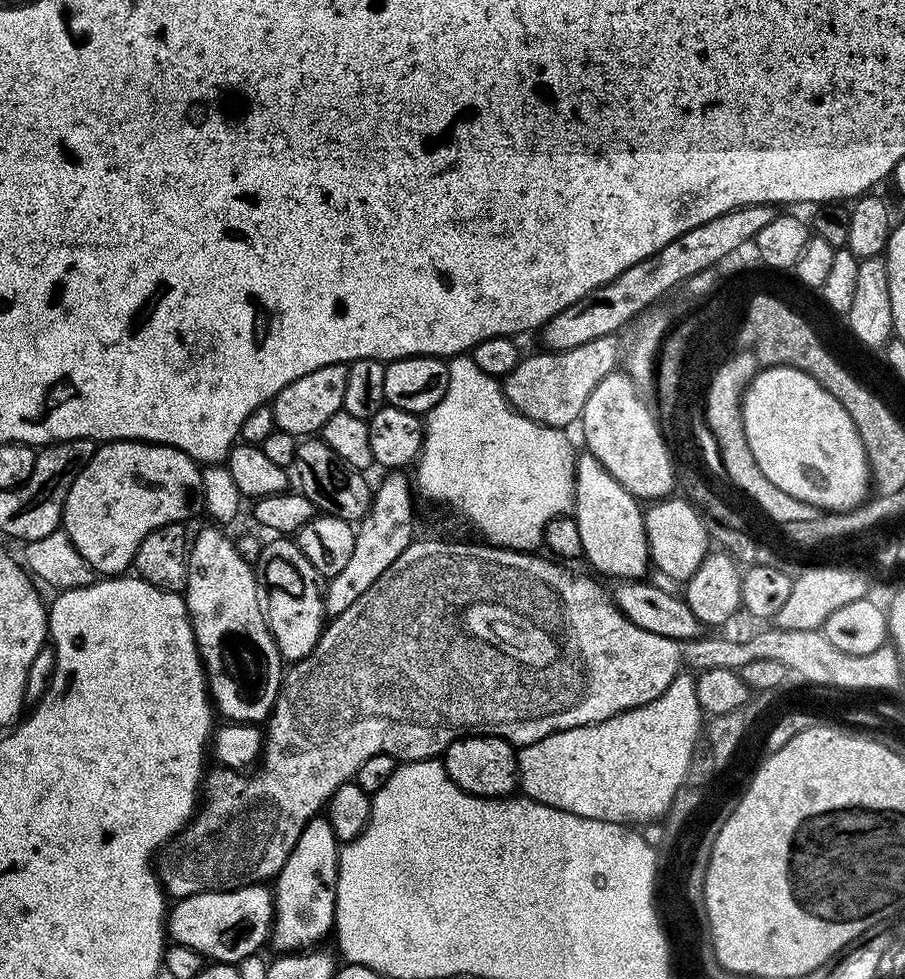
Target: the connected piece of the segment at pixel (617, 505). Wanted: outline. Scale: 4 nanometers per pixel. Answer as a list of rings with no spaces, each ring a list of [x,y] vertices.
[[[581,451],[576,457],[576,502],[574,515],[578,522],[578,531],[582,537],[583,559],[589,560],[598,571],[599,575],[616,576],[617,581],[639,580],[647,577],[650,572],[650,557],[648,554],[648,535],[644,525],[645,509],[641,501],[630,495],[612,475],[587,452]]]

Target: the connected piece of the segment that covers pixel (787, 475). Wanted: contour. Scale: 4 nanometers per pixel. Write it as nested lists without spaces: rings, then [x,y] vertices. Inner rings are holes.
[[[785,364],[761,367],[744,390],[742,415],[750,454],[754,454],[758,470],[762,470],[778,490],[786,490],[793,498],[828,512],[849,512],[869,499],[870,473],[864,440],[841,402],[810,374]]]

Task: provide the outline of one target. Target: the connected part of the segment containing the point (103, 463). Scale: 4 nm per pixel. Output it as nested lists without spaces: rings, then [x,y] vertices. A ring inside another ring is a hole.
[[[113,440],[101,443],[94,455],[90,458],[90,462],[86,462],[86,466],[78,474],[78,478],[74,478],[74,486],[70,486],[70,494],[66,494],[62,530],[70,538],[70,542],[78,550],[78,554],[82,554],[82,558],[86,558],[86,562],[91,566],[93,573],[99,574],[104,578],[115,578],[127,573],[133,567],[136,551],[142,542],[142,538],[146,538],[146,534],[150,534],[167,524],[178,524],[187,521],[186,518],[191,514],[192,507],[195,504],[197,506],[198,501],[201,499],[201,469],[201,465],[197,464],[195,460],[191,460],[182,450],[171,448],[165,444],[149,444],[138,440]]]

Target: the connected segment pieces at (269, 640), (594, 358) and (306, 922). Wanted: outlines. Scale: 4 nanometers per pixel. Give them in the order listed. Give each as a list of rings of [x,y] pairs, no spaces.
[[[220,526],[204,528],[191,541],[188,550],[188,581],[182,593],[188,617],[192,623],[192,633],[204,664],[204,675],[208,678],[208,694],[215,711],[224,715],[223,719],[237,724],[255,724],[267,721],[276,705],[276,695],[280,693],[282,661],[276,640],[268,629],[268,617],[262,603],[262,588],[253,565],[242,558],[236,549],[236,541]]]
[[[619,335],[594,338],[594,342],[586,342],[586,346],[574,346],[574,350],[562,350],[561,352],[540,350],[537,356],[525,355],[518,362],[518,366],[514,366],[514,370],[510,370],[510,374],[503,377],[504,396],[508,399],[508,405],[515,408],[517,412],[521,412],[526,418],[544,424],[548,428],[568,430],[571,429],[570,426],[575,420],[577,423],[583,417],[586,402],[590,394],[594,394],[594,386],[598,386],[602,378],[617,371],[621,360],[622,340]]]
[[[321,814],[306,822],[298,842],[294,842],[294,850],[290,850],[290,858],[286,858],[286,866],[282,866],[274,881],[274,915],[270,944],[271,947],[277,948],[277,953],[302,952],[324,942],[320,940],[326,939],[327,936],[329,939],[336,923],[336,883],[341,847],[327,815]]]

